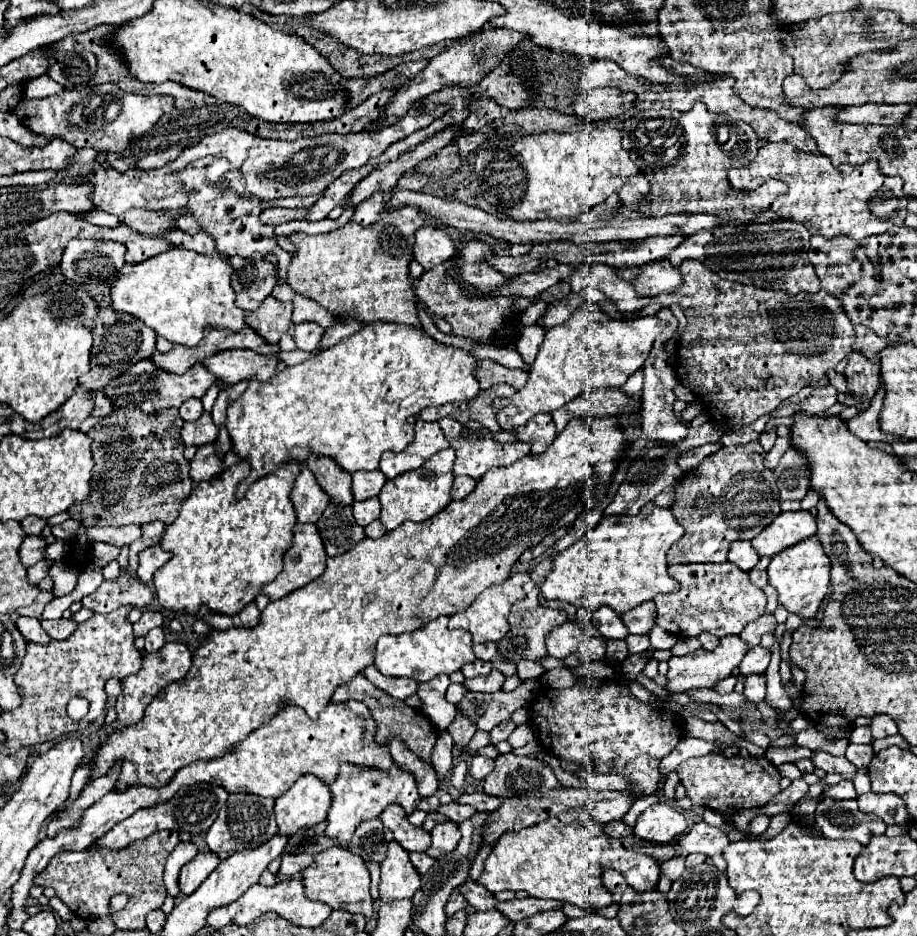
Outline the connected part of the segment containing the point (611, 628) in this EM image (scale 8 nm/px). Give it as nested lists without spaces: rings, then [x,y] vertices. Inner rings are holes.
[[[599,607],[595,613],[593,613],[593,625],[599,629],[599,633],[607,639],[625,639],[627,637],[627,627],[621,623],[619,615],[609,609],[609,607]]]

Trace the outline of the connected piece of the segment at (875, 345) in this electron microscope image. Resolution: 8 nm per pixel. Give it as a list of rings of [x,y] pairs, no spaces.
[[[857,325],[855,333],[857,333],[857,339],[853,343],[853,349],[863,353],[871,363],[879,363],[879,353],[889,345],[889,339],[879,337],[877,333],[873,333],[873,329],[865,325]]]

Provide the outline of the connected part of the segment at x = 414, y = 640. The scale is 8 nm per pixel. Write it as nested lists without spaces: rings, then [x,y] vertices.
[[[441,615],[429,623],[425,623],[421,629],[413,633],[403,635],[381,635],[377,641],[377,653],[375,653],[375,667],[383,675],[391,677],[411,677],[415,681],[429,681],[439,673],[453,673],[459,671],[463,663],[469,663],[475,659],[471,647],[471,635],[463,629],[449,629],[447,627],[449,617]]]

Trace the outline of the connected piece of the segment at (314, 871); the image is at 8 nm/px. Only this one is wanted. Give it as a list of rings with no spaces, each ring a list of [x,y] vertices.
[[[337,845],[337,847],[329,847],[327,851],[321,851],[321,855],[317,855],[315,863],[311,867],[307,867],[305,871],[301,871],[301,875],[303,875],[305,895],[311,901],[327,903],[333,909],[361,913],[367,919],[373,915],[373,897],[369,893],[369,885],[371,885],[369,871],[367,871],[363,859],[355,853],[351,853],[349,849],[343,849]]]

